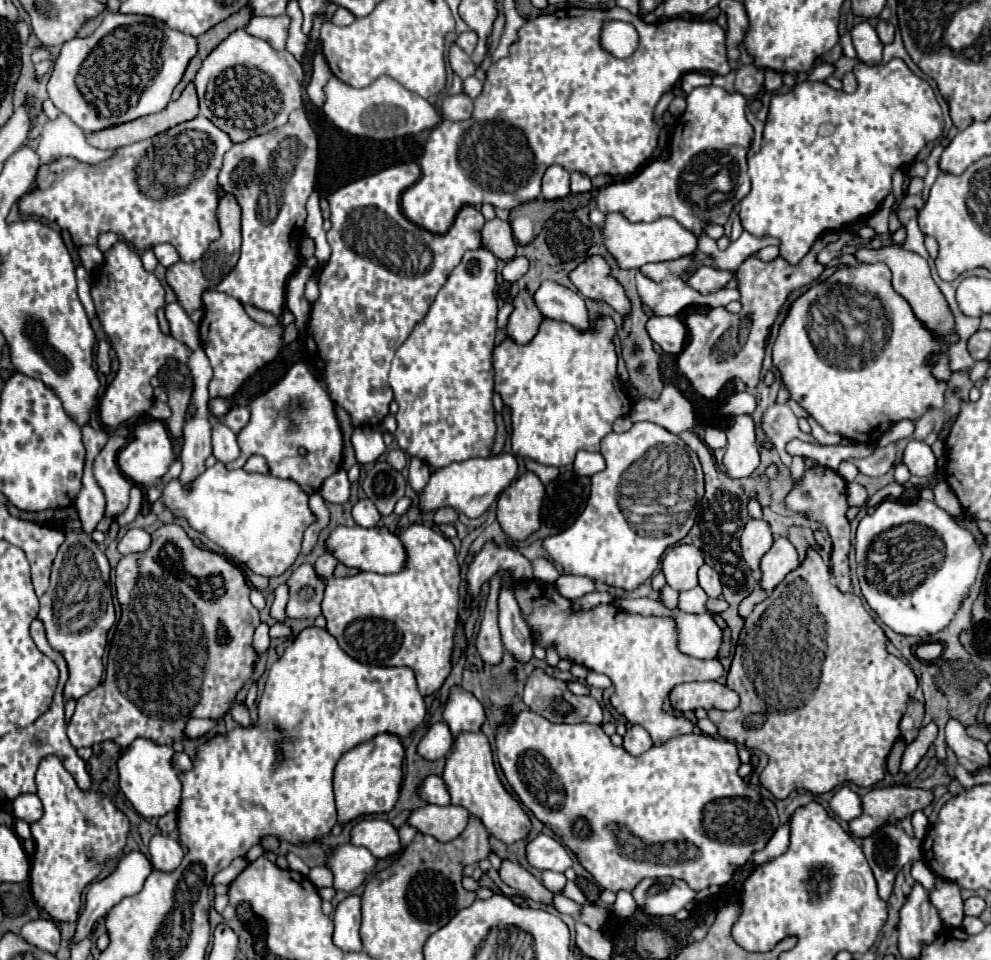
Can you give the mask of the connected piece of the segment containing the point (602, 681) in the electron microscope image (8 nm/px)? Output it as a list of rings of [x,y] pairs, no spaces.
[[[589,672],[587,674],[587,686],[595,686],[595,688],[607,688],[611,686],[611,680],[605,674],[597,674],[597,672]]]

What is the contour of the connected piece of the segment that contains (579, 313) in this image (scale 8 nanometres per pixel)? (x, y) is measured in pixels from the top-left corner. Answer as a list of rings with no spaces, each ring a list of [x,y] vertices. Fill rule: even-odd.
[[[543,280],[533,294],[533,300],[543,316],[559,322],[569,322],[579,330],[589,328],[585,300],[575,290],[565,288],[553,280]]]

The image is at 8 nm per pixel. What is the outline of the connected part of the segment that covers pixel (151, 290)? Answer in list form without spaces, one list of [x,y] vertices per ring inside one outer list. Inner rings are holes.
[[[117,242],[105,254],[105,264],[91,288],[91,296],[95,300],[103,330],[109,336],[109,342],[119,358],[119,370],[107,386],[99,404],[99,416],[103,424],[115,430],[119,424],[131,418],[141,418],[149,412],[149,408],[153,406],[151,378],[167,360],[181,360],[181,364],[187,364],[191,348],[175,340],[171,334],[163,334],[159,330],[155,312],[157,308],[165,306],[165,290],[151,272],[143,270],[141,256],[129,244]]]

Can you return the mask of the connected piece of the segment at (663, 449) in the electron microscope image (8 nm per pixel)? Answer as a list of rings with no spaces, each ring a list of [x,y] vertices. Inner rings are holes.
[[[635,422],[627,432],[607,434],[601,440],[601,454],[607,468],[591,476],[591,494],[585,512],[565,532],[545,538],[543,546],[563,566],[565,574],[589,576],[595,582],[631,592],[659,568],[661,554],[691,530],[695,506],[701,502],[697,499],[701,500],[705,493],[704,474],[697,454],[689,446],[683,452],[683,440],[653,422]],[[661,488],[673,488],[673,492],[683,490],[679,508],[673,506],[661,514],[639,512],[639,508],[659,504],[645,496],[651,496],[647,490],[669,492]]]

